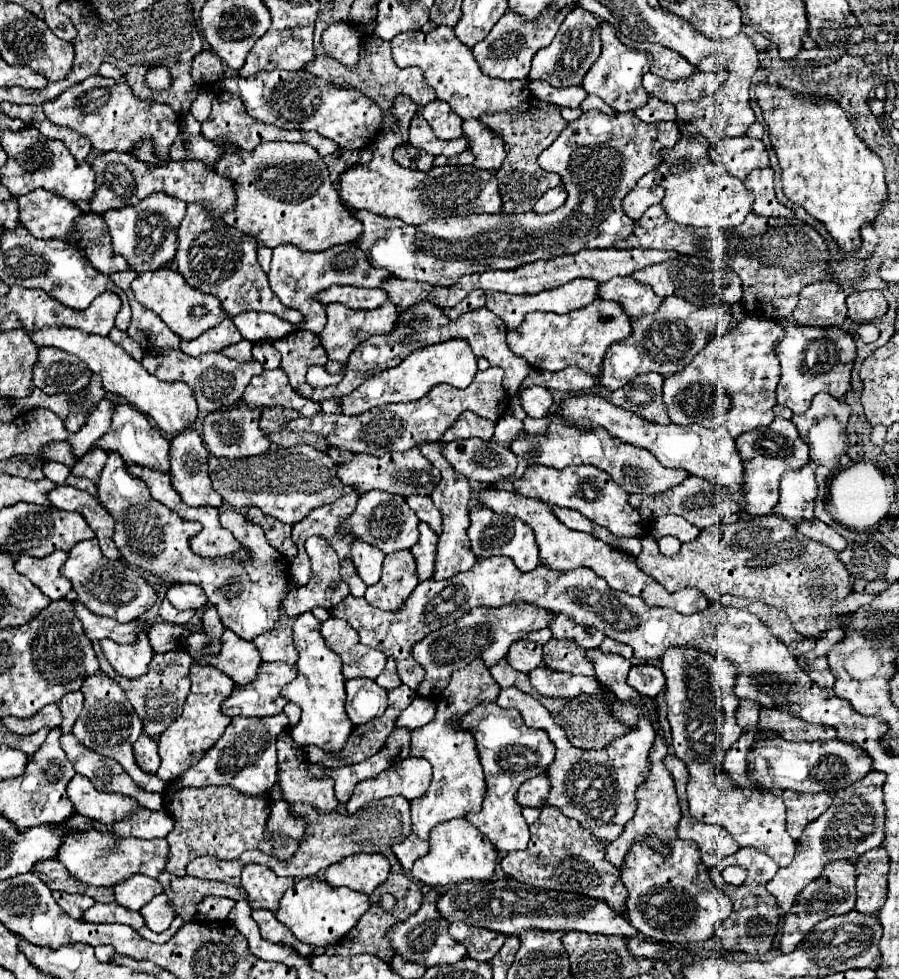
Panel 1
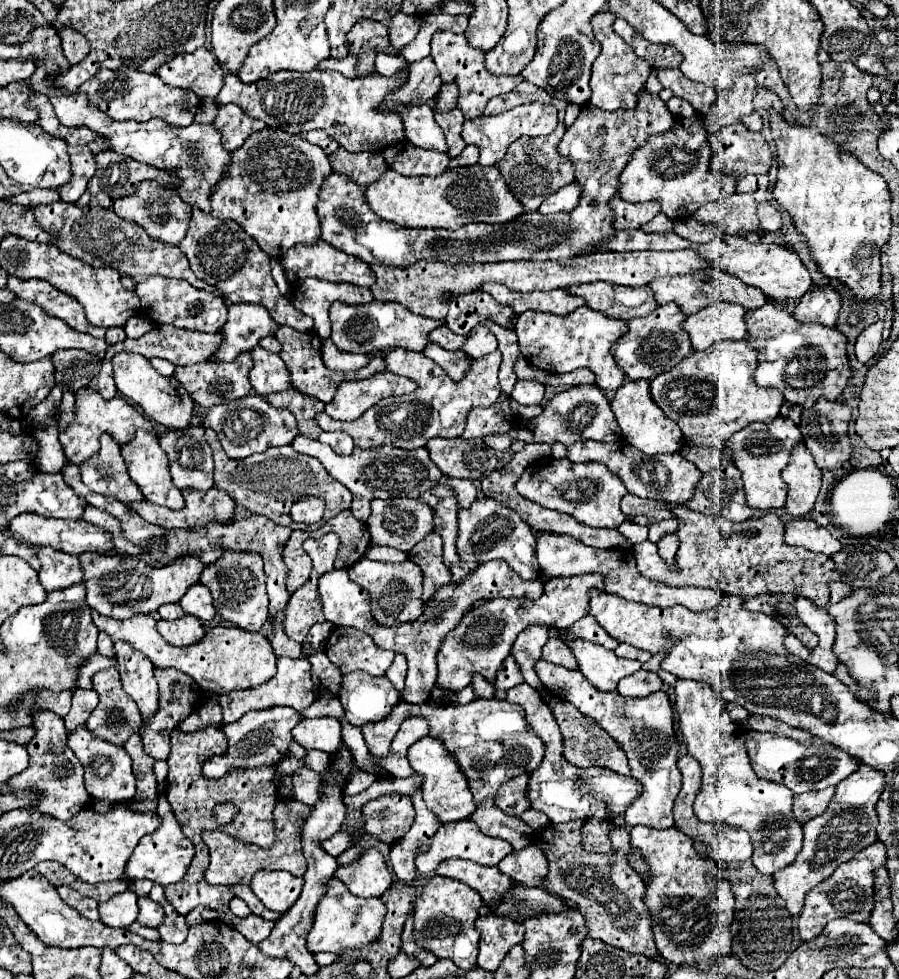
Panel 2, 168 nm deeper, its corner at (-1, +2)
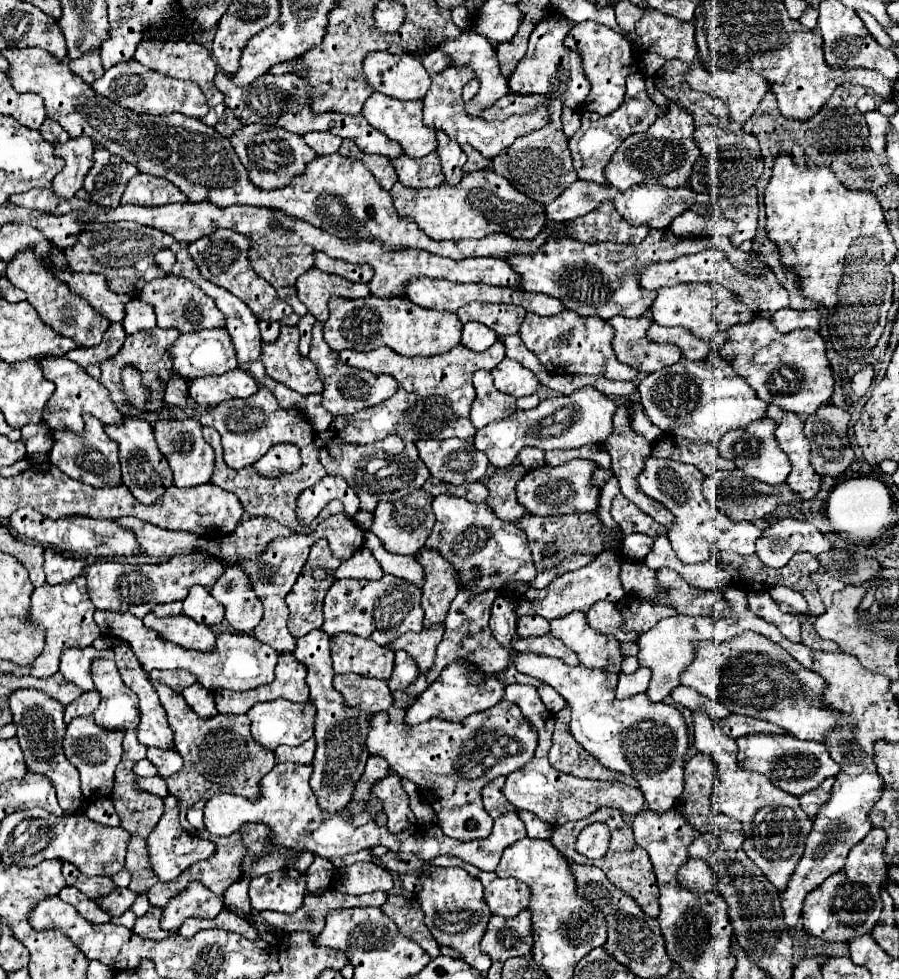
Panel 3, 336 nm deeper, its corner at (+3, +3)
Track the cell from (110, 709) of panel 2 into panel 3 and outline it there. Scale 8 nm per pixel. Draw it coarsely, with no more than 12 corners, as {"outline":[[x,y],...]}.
{"outline":[[96,660],[92,680],[102,696],[96,724],[134,730],[136,694],[124,686],[114,660]]}

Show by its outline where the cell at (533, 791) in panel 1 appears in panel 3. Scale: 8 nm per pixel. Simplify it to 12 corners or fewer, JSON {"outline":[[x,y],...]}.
{"outline":[[504,776],[494,778],[480,792],[484,808],[498,818],[514,808],[502,794]]}

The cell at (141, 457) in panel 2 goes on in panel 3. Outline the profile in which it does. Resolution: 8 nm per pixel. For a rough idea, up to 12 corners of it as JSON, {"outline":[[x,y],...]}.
{"outline":[[136,416],[104,426],[118,444],[122,482],[152,504],[172,470],[152,426]]}

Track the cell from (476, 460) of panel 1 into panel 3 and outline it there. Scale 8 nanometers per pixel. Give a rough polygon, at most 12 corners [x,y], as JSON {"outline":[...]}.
{"outline":[[418,440],[430,474],[476,482],[488,458],[472,440]]}

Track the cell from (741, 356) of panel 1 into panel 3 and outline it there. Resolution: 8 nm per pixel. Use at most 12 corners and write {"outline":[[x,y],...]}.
{"outline":[[680,360],[638,384],[662,432],[716,444],[766,416],[726,362]]}

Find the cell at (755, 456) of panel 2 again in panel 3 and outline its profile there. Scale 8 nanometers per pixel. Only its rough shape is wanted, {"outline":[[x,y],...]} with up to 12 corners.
{"outline":[[770,418],[718,440],[722,458],[768,484],[786,482],[788,456]]}

